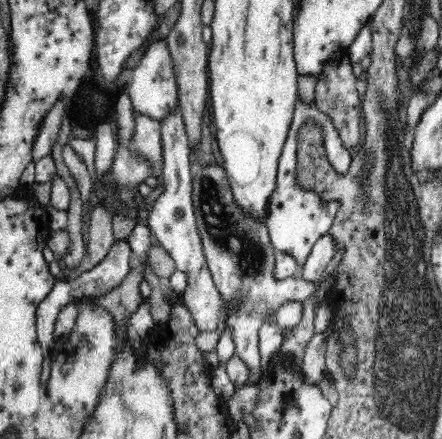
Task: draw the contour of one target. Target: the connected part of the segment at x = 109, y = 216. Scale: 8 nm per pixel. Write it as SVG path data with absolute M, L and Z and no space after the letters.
M99 204L92 210L92 223L89 229L89 255L82 262L67 272L64 279L67 282L76 280L83 272L95 267L108 254L114 240L114 211L105 204Z

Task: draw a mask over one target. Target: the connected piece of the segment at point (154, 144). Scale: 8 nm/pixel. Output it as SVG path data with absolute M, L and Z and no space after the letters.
M131 108L134 124L129 136L128 151L132 157L140 157L146 161L150 169L150 177L163 177L164 154L160 119L152 118L146 113Z

